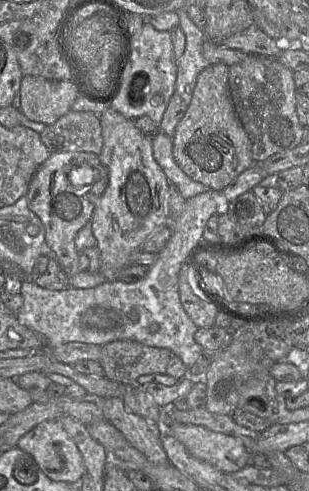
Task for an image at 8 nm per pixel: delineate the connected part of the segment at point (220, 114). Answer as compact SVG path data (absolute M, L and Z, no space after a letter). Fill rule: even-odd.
M224 64L209 65L198 74L191 102L172 137L173 158L180 169L192 180L218 191L255 163L250 140L230 98L228 76L229 67Z

